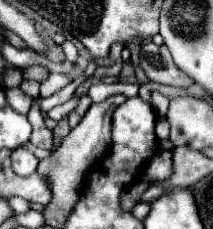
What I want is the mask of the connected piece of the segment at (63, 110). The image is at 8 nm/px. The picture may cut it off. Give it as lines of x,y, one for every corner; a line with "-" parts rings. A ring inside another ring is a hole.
71,99
71,101
67,101
65,105
59,105
59,107
55,107
55,109
51,109
49,113
47,113
47,117
51,117
53,121
59,121
59,119
63,119
63,117
67,117
69,113
71,113
71,109
77,105
77,99

